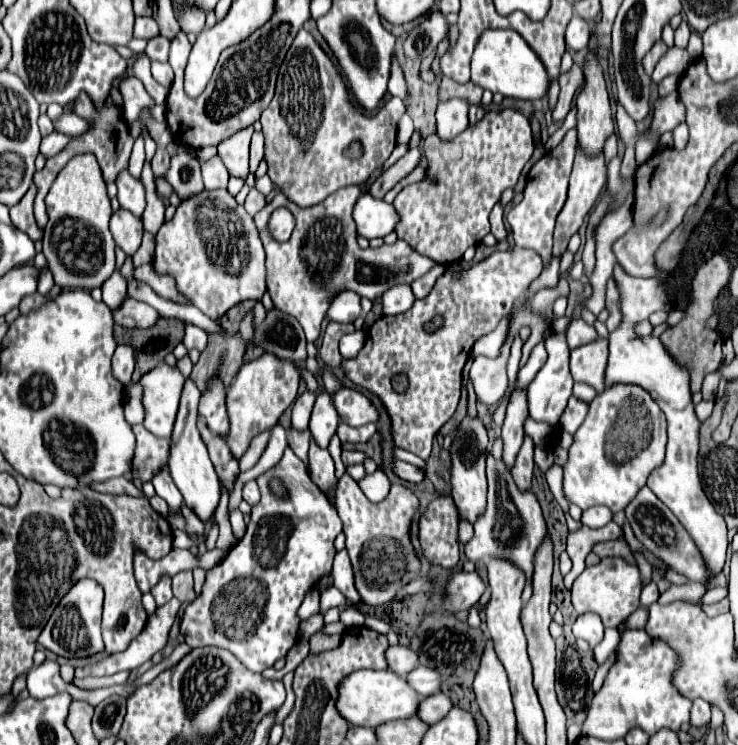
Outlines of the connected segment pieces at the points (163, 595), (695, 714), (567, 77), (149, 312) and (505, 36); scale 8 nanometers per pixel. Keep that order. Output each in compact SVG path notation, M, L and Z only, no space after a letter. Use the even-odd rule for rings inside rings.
M161 578L159 584L151 590L157 606L163 606L167 604L171 598L173 598L173 592L171 592L171 578Z
M695 700L693 708L691 708L691 724L693 726L705 726L711 718L711 710L709 704L705 700Z
M575 62L569 72L561 74L559 84L561 84L561 94L559 94L557 106L553 110L553 120L565 118L571 110L571 102L573 102L577 90L583 86L583 68L581 68L581 64Z
M125 298L123 304L113 310L113 320L125 328L151 328L159 320L159 314L141 300Z
M487 30L481 34L471 60L471 80L493 94L499 92L519 100L541 100L549 92L549 76L543 62L515 30Z

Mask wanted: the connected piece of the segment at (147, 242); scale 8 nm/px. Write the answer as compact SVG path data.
M145 232L139 250L133 254L133 264L139 266L139 264L145 264L145 262L151 262L153 260L153 246L155 246L153 234L151 232Z

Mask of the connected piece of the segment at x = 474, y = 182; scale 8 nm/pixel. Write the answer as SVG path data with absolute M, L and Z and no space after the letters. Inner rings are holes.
M501 108L501 110L491 110L479 120L477 124L469 126L463 134L453 138L451 142L441 140L437 134L431 134L423 140L423 156L427 164L425 176L437 176L437 184L429 182L431 178L423 178L423 182L415 182L405 186L399 196L395 198L393 206L401 214L401 224L395 230L399 238L409 242L419 254L429 256L431 260L439 262L425 276L415 280L411 284L412 292L416 299L422 299L432 290L437 278L446 271L445 265L453 264L461 260L465 250L469 246L477 246L483 236L489 234L489 214L495 202L499 200L501 192L505 188L513 188L523 172L523 166L533 154L533 136L531 136L531 126L529 120L511 108Z

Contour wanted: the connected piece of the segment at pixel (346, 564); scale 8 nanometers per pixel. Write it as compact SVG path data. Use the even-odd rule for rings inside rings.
M347 550L337 552L335 556L335 564L333 564L333 578L335 578L335 588L339 588L349 600L359 602L359 594L353 586L353 569Z

